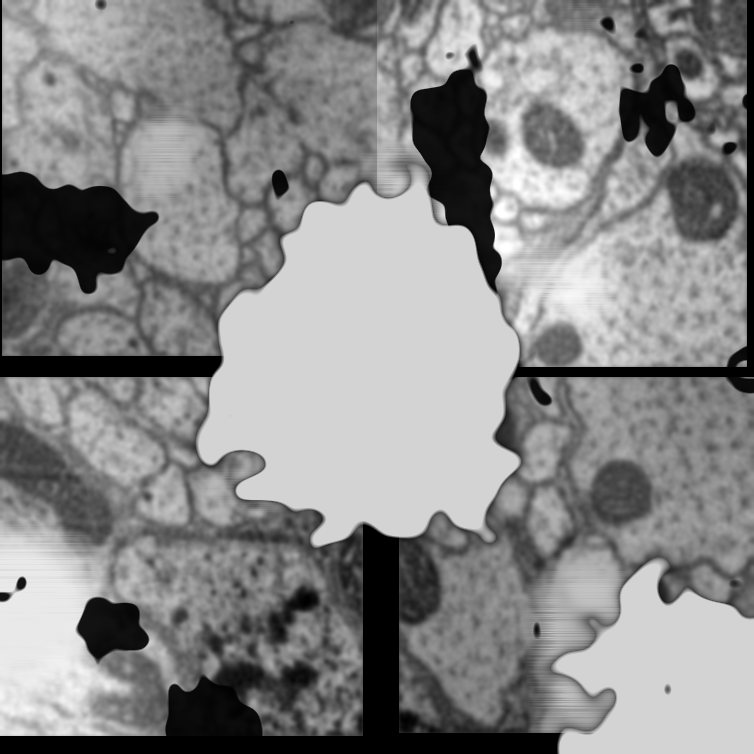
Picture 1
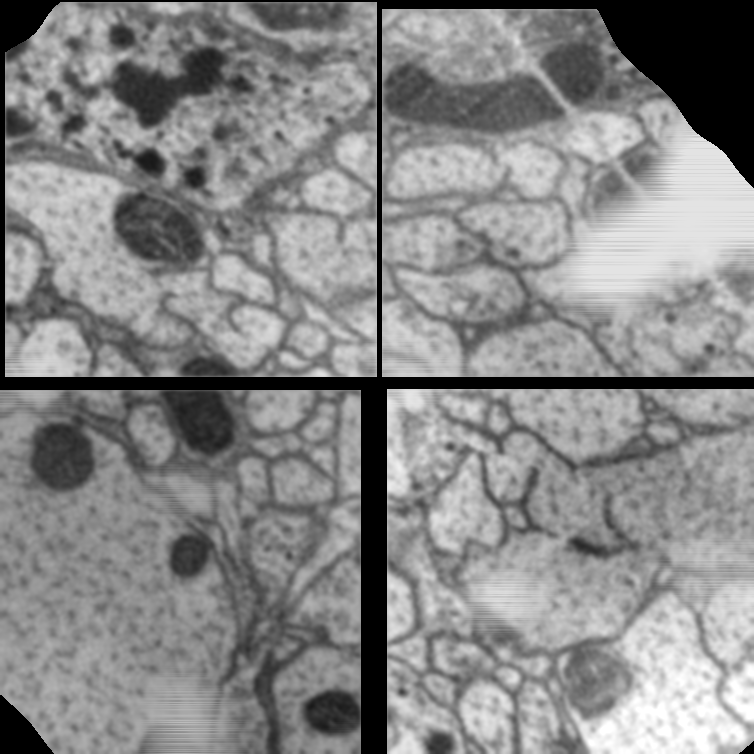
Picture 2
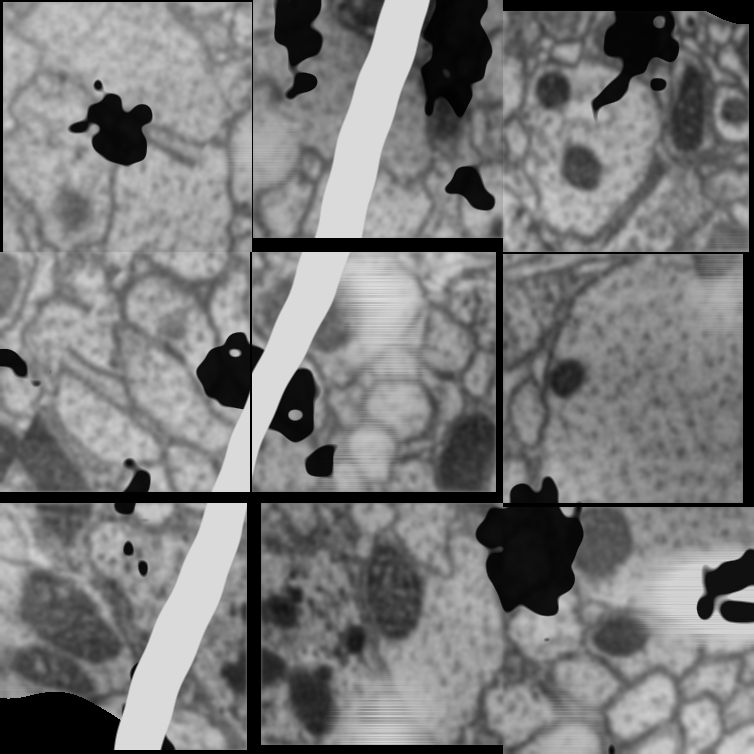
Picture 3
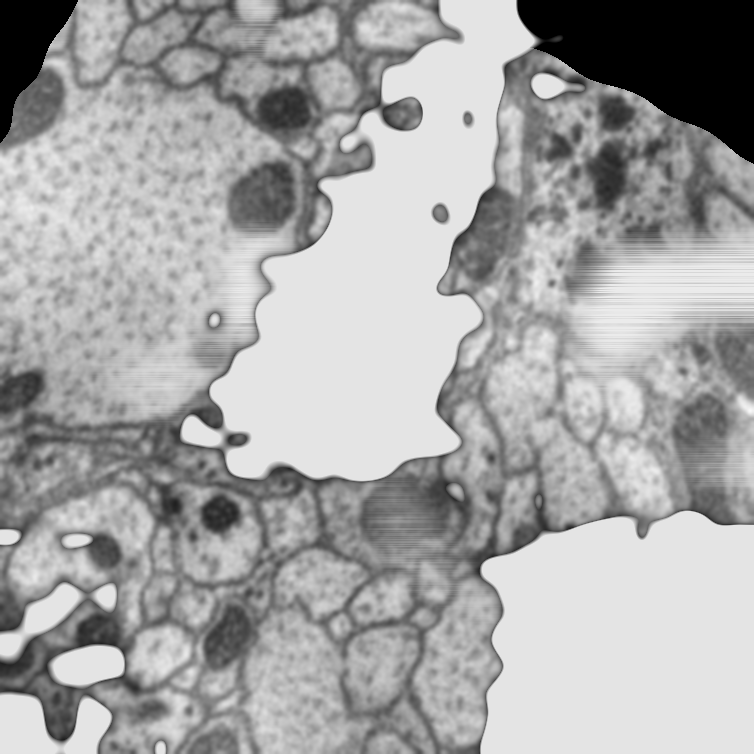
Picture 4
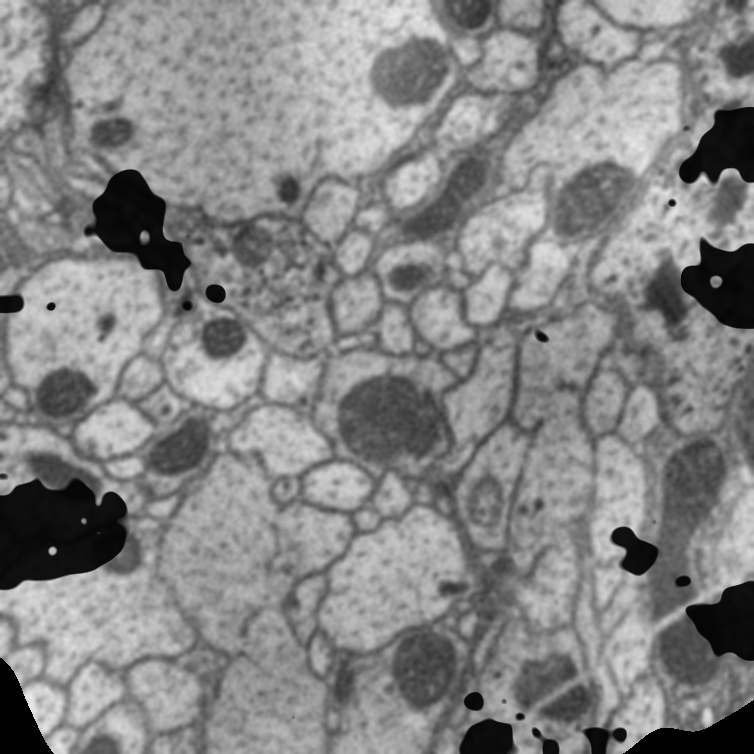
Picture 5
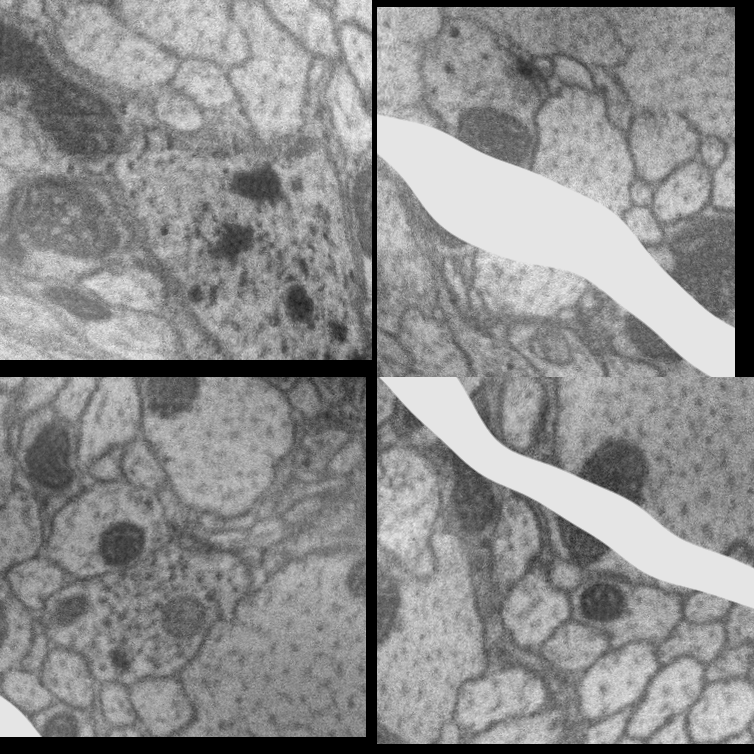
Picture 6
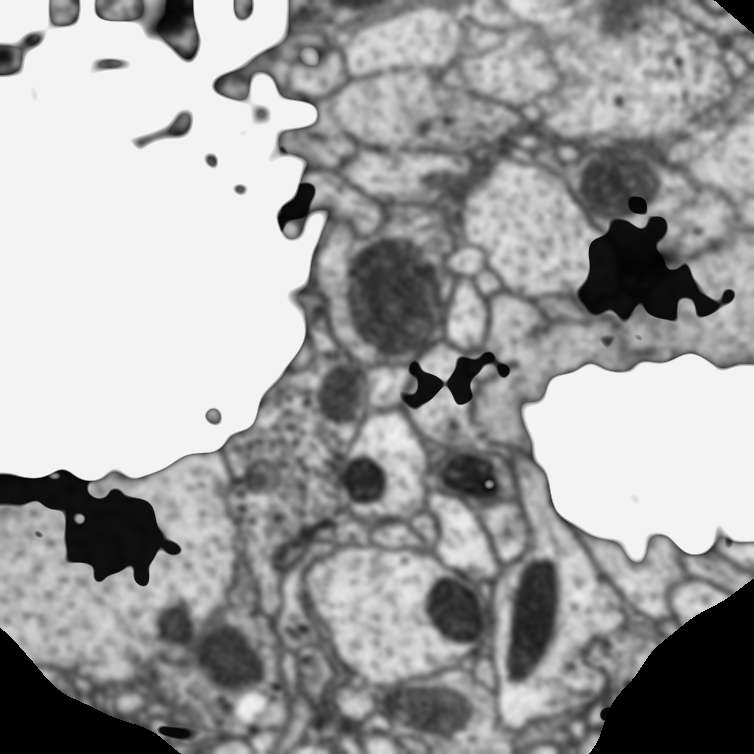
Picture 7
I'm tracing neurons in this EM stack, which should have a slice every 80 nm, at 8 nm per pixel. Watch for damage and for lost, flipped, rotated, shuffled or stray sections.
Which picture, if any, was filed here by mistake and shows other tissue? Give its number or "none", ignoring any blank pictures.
none

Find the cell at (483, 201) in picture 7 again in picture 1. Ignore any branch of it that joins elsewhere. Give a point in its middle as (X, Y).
(176, 214)

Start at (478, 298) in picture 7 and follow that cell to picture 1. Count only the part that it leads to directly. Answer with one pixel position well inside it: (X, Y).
(294, 206)

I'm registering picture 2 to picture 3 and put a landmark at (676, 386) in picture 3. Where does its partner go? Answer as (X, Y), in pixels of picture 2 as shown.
(97, 623)

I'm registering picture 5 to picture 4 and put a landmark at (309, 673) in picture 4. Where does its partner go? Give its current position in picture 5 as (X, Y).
(232, 520)

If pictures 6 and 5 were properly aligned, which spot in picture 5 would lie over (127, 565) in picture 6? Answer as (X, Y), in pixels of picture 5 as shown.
(236, 321)

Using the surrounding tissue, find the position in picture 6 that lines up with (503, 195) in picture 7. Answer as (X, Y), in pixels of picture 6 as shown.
(520, 299)

